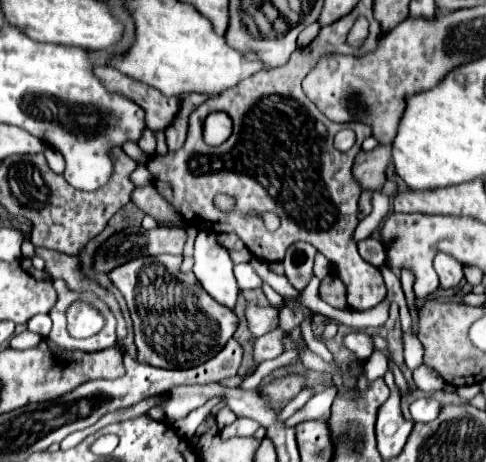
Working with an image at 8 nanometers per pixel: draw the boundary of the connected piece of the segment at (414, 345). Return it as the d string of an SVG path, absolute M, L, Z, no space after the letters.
M400 309L400 321L402 321L402 335L404 335L404 359L406 359L406 365L408 369L416 369L422 365L422 343L418 341L416 335L412 335L412 329L410 329L410 313L408 309Z

